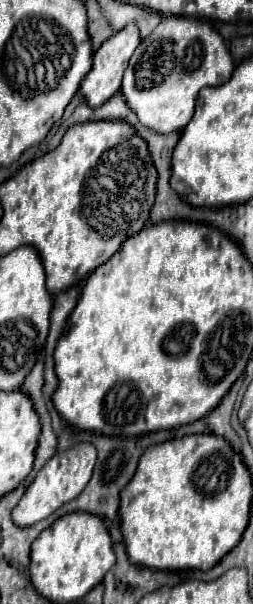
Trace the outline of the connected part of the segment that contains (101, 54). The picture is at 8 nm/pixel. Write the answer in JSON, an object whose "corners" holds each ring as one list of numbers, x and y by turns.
{"corners":[[126,25,94,53,94,65,80,83,80,93,92,109,104,105,120,89,126,65,138,43,140,33,136,25]]}

